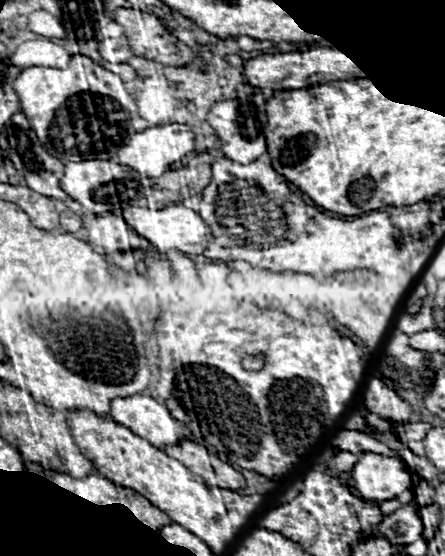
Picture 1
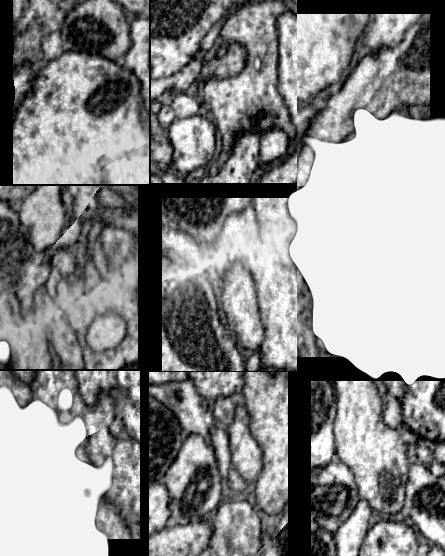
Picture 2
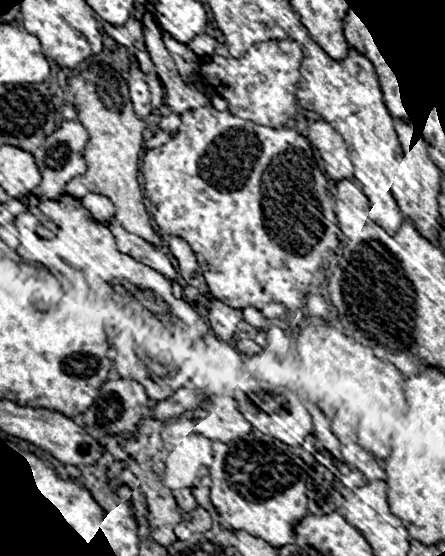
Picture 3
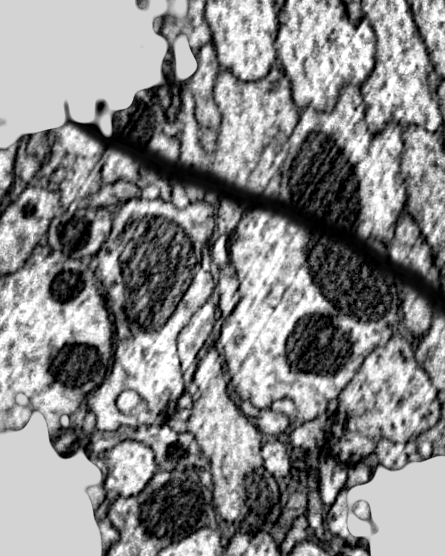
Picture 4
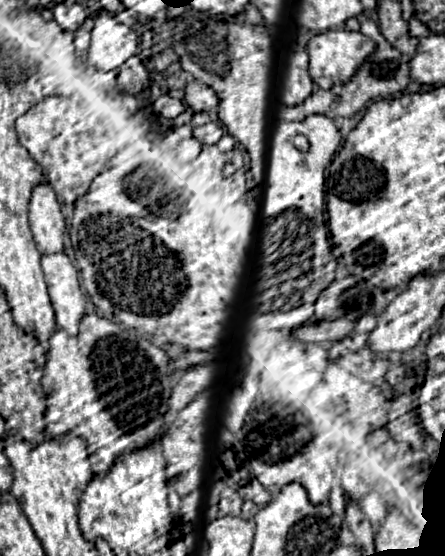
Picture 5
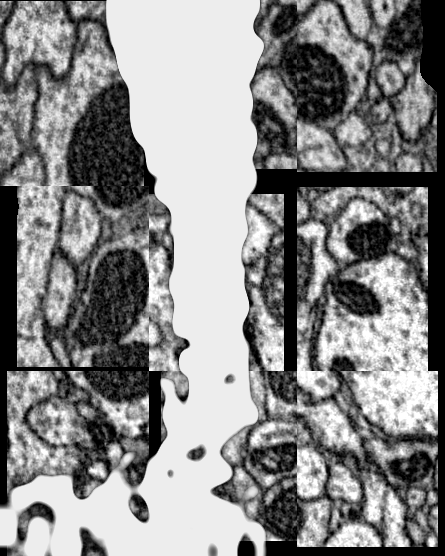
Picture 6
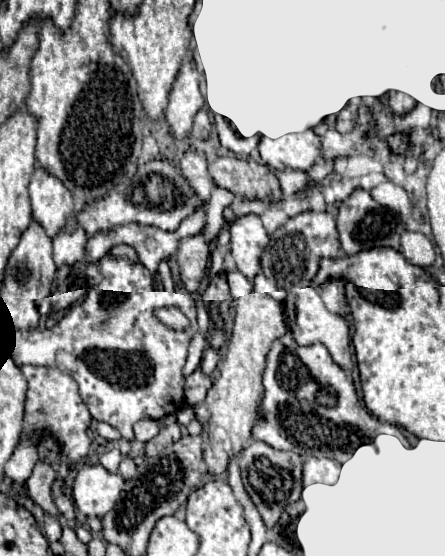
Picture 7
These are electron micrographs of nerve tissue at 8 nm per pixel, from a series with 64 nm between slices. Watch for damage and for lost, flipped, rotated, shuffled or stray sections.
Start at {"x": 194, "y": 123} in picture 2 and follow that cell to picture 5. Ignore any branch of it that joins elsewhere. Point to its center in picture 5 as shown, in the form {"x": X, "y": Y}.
{"x": 111, "y": 45}

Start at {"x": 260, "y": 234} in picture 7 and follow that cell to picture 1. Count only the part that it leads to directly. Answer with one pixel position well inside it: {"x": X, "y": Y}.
{"x": 179, "y": 226}

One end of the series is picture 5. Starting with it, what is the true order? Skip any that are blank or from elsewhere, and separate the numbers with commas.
5, 4, 3, 1, 6, 2, 7

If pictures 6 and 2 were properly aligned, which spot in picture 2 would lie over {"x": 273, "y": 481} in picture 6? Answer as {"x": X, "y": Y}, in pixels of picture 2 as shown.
{"x": 326, "y": 520}

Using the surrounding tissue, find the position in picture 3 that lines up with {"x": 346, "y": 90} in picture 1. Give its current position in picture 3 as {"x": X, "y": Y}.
{"x": 12, "y": 388}

